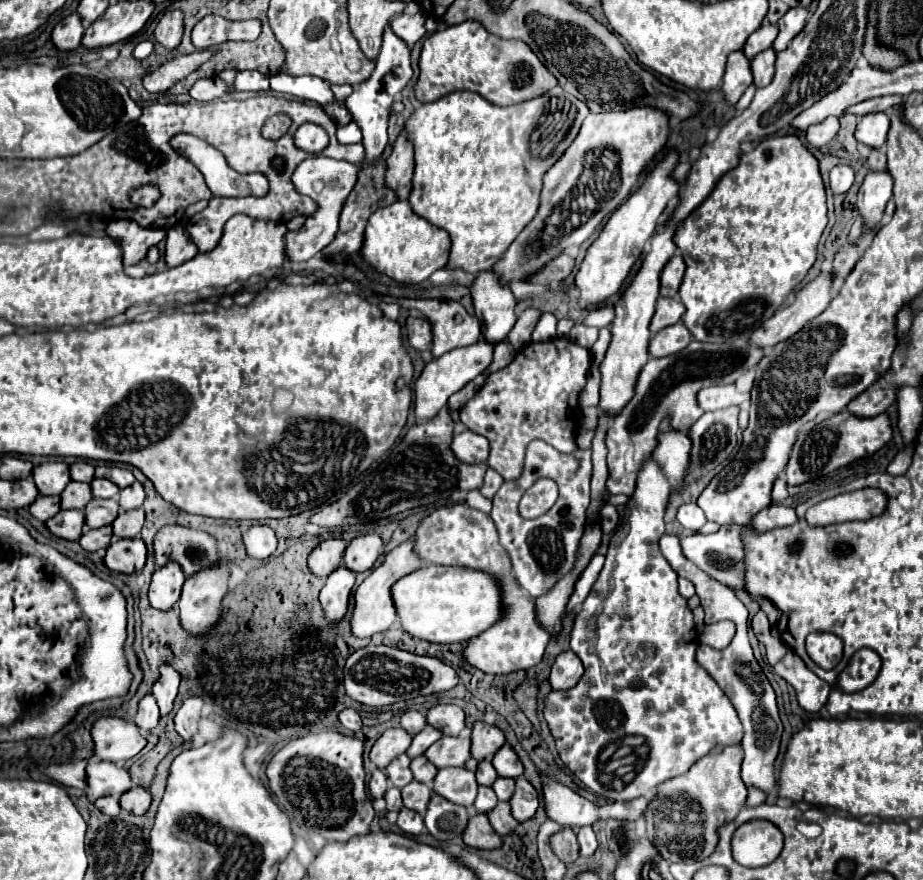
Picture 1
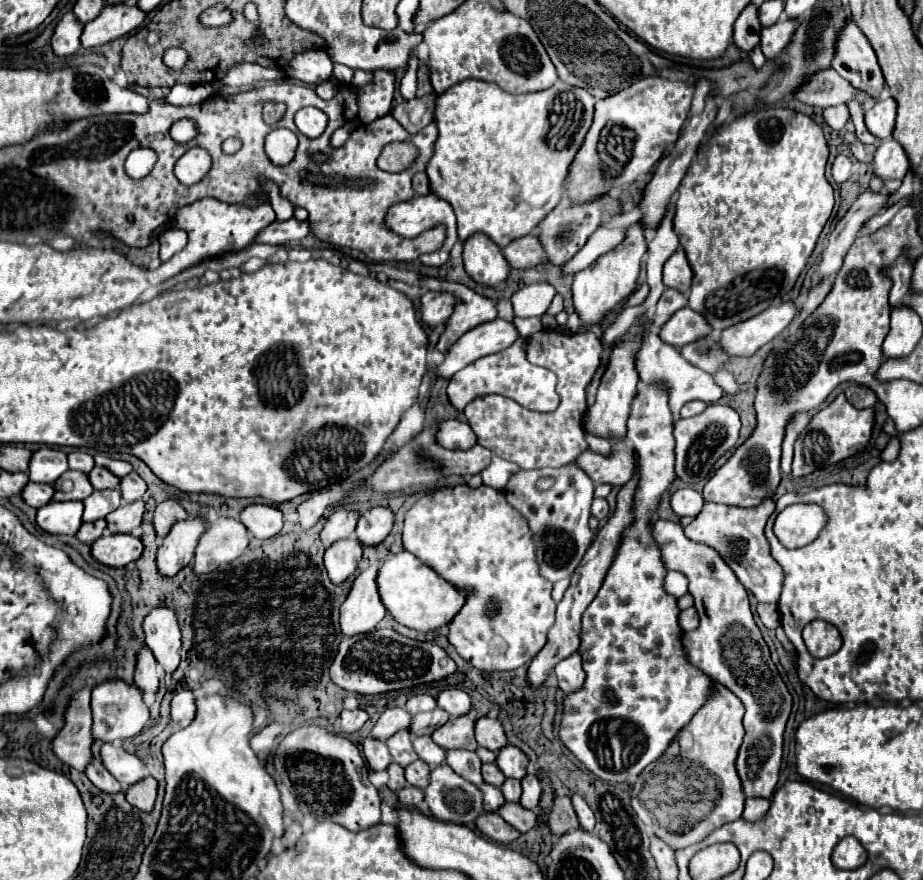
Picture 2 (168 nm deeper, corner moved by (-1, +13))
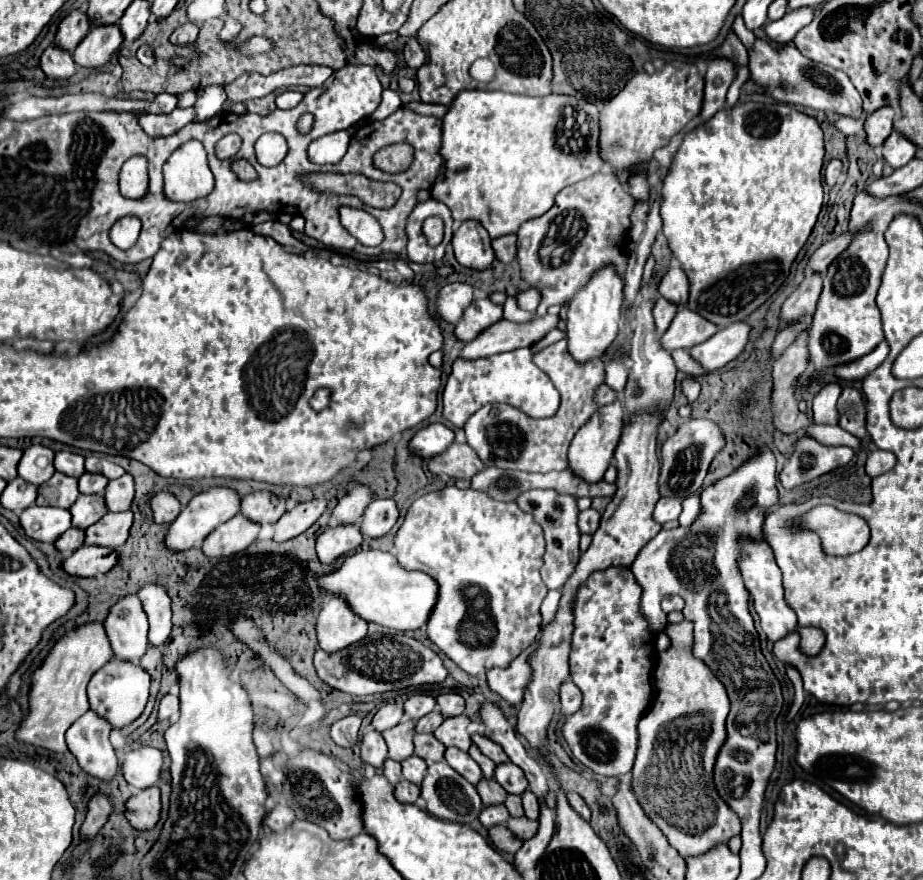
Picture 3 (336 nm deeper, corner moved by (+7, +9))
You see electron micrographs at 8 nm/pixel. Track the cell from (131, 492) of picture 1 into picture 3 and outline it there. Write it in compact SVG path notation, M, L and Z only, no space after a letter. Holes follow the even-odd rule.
M123 474L117 480L111 480L105 488L105 504L109 512L125 512L133 502L133 478L131 474Z

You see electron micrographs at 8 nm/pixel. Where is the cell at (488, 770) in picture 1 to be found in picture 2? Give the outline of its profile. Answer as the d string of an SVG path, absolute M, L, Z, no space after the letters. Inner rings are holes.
M483 764L483 780L489 782L489 784L495 784L495 786L501 786L503 780L505 780L505 776L497 768L497 764Z

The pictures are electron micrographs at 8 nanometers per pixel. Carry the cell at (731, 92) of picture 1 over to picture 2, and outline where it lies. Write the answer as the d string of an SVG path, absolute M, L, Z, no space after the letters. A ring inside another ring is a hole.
M749 4L733 26L733 42L741 52L751 54L759 46L759 32L761 24L757 18L757 6Z

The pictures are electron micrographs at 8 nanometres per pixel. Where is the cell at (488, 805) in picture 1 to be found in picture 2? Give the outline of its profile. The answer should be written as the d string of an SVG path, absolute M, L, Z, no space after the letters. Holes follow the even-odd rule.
M487 782L481 784L483 792L483 808L485 812L495 812L501 804L505 804L505 798L497 786L487 786Z

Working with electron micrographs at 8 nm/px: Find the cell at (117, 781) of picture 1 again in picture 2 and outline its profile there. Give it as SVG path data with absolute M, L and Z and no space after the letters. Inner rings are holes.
M103 744L99 748L99 758L103 766L119 780L123 790L127 790L131 784L139 782L145 776L143 762L135 754L129 754L127 750L123 750L121 746Z

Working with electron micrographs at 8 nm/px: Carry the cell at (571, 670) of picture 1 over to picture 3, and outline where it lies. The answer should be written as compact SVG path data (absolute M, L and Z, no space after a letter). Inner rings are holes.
M567 680L563 686L561 686L561 712L565 716L571 716L579 710L581 706L581 700L583 700L583 694L581 690L571 682Z

